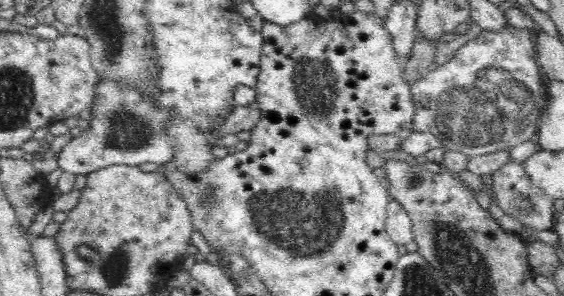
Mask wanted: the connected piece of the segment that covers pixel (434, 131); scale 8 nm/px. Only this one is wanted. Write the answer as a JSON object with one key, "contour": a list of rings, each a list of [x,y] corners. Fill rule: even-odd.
{"contour":[[[506,25],[501,33],[481,31],[462,48],[449,62],[426,72],[414,87],[411,87],[414,103],[414,119],[411,129],[418,133],[431,133],[446,150],[460,151],[470,157],[512,149],[528,141],[537,132],[541,109],[546,107],[545,76],[537,62],[535,41],[530,30]]]}

